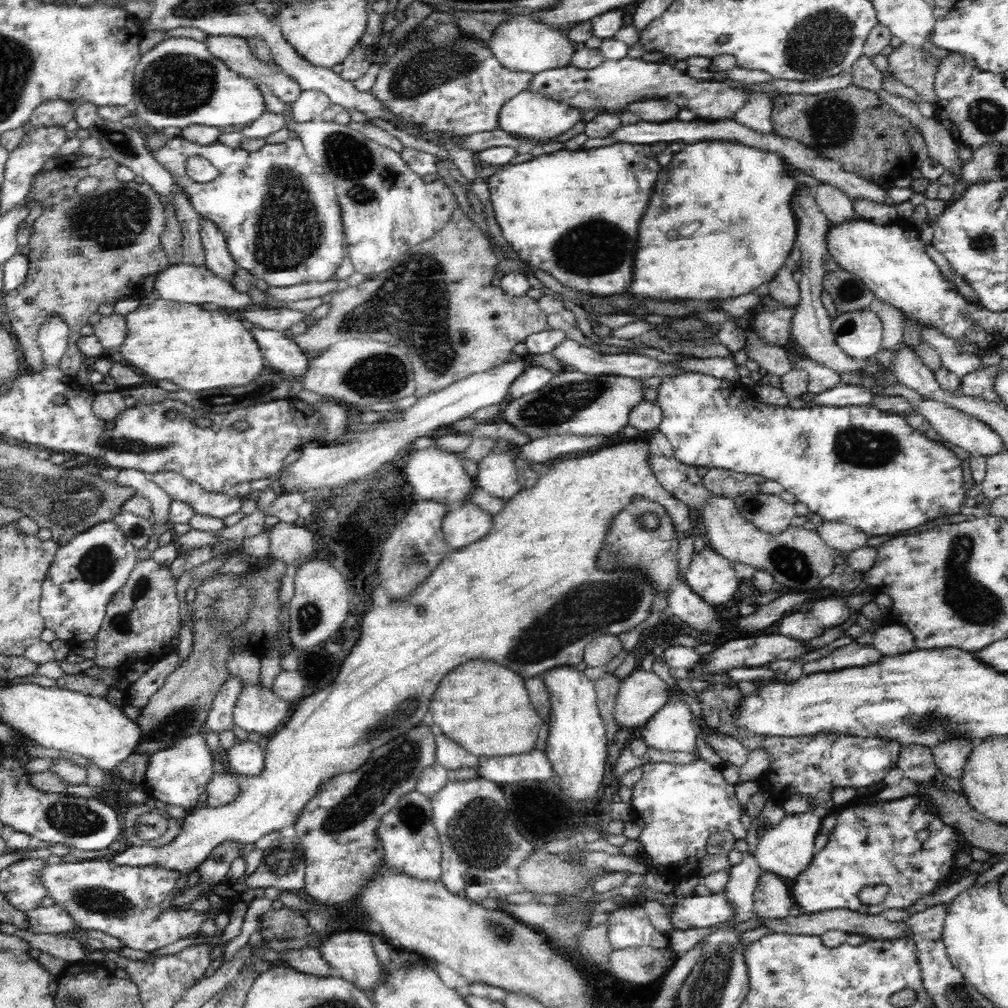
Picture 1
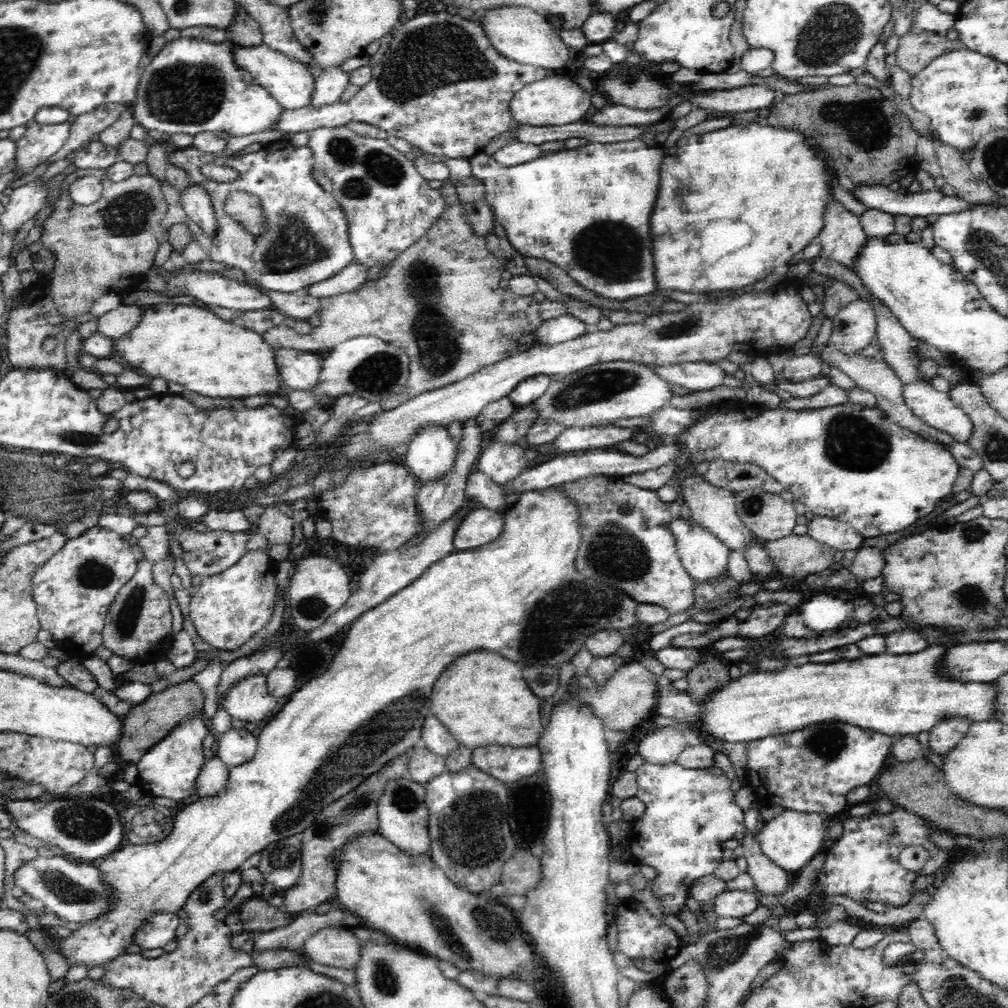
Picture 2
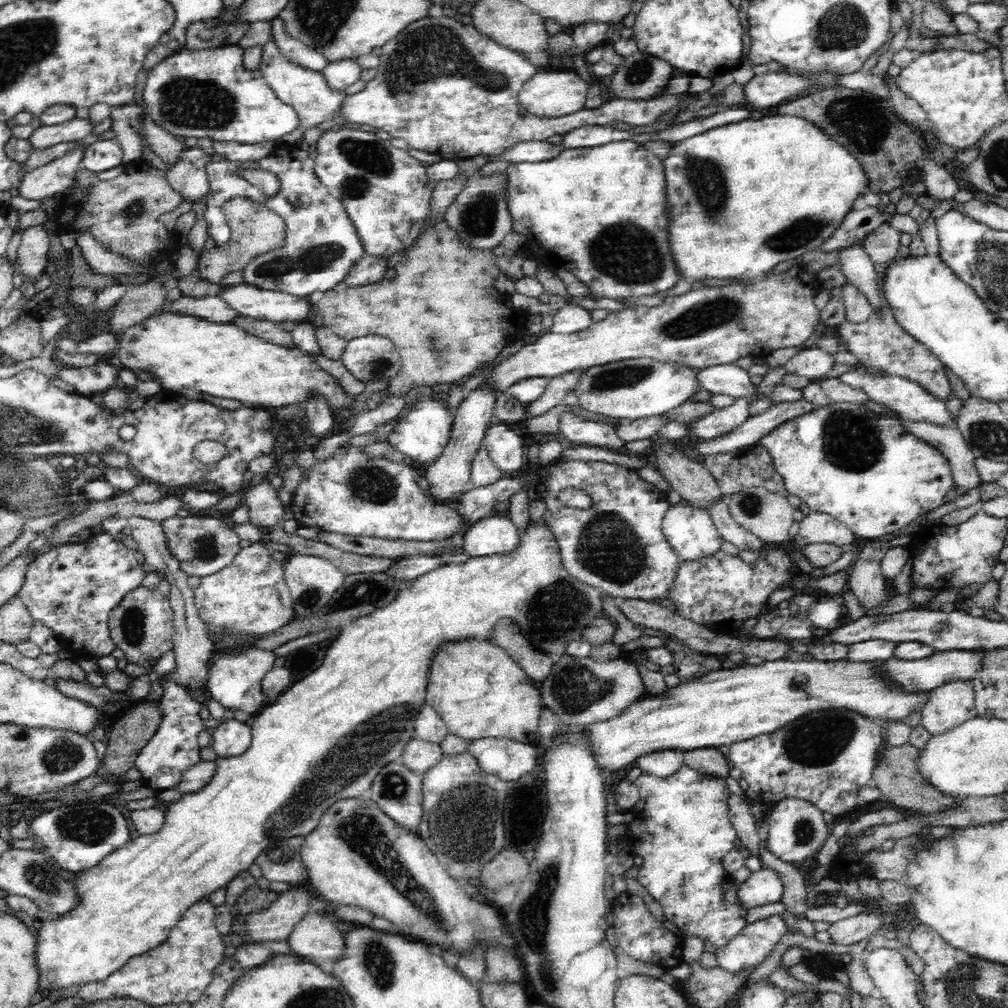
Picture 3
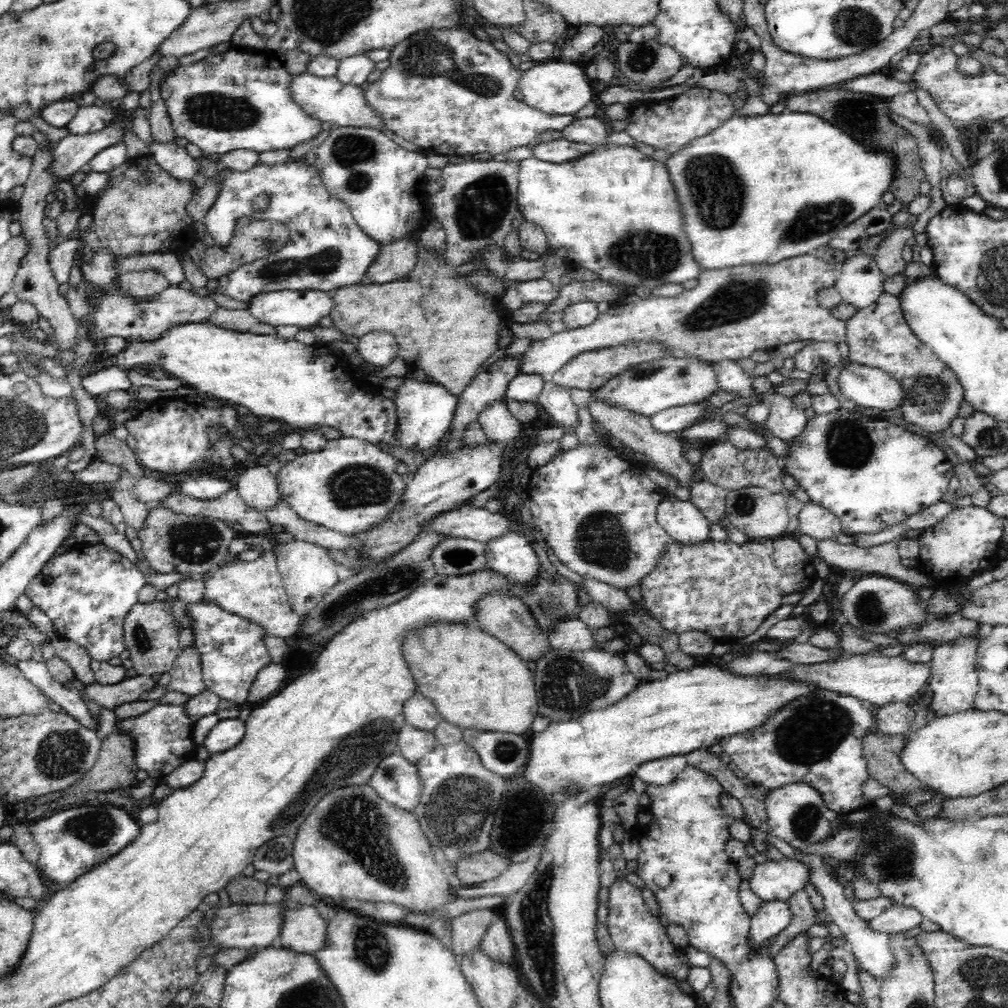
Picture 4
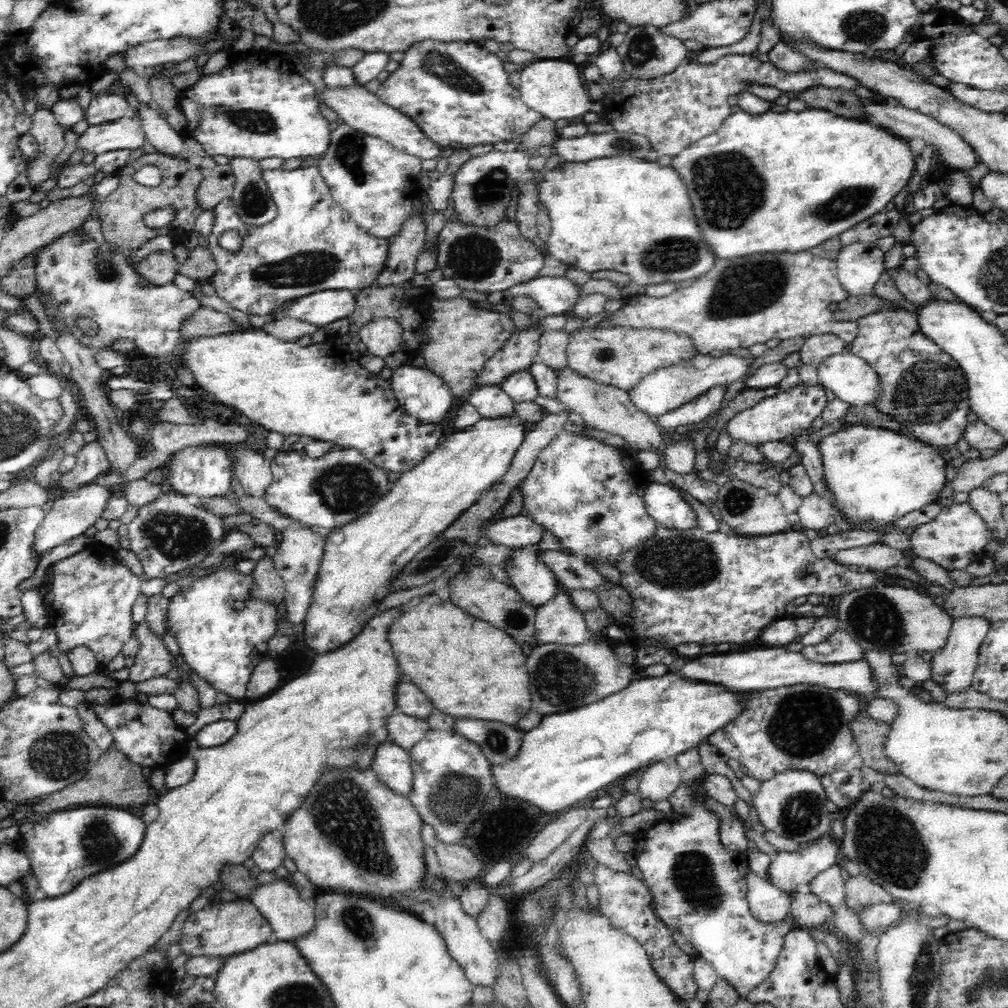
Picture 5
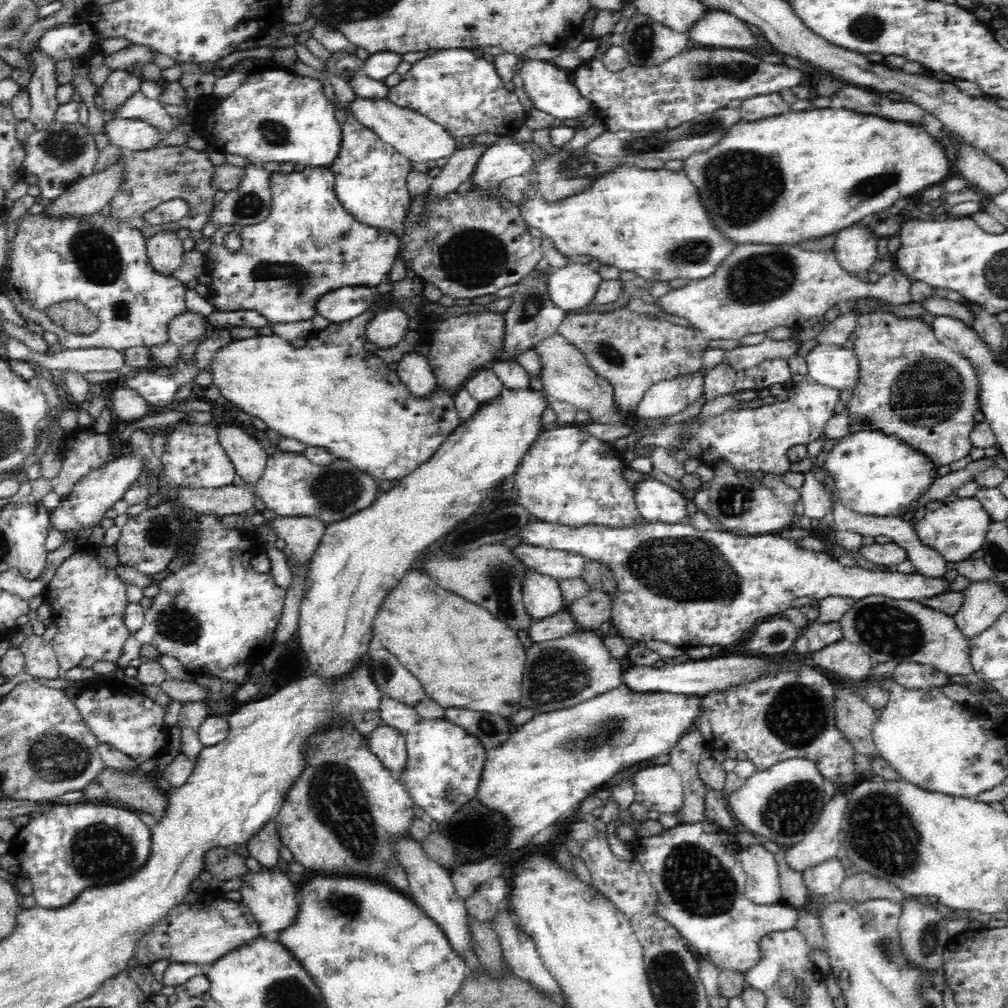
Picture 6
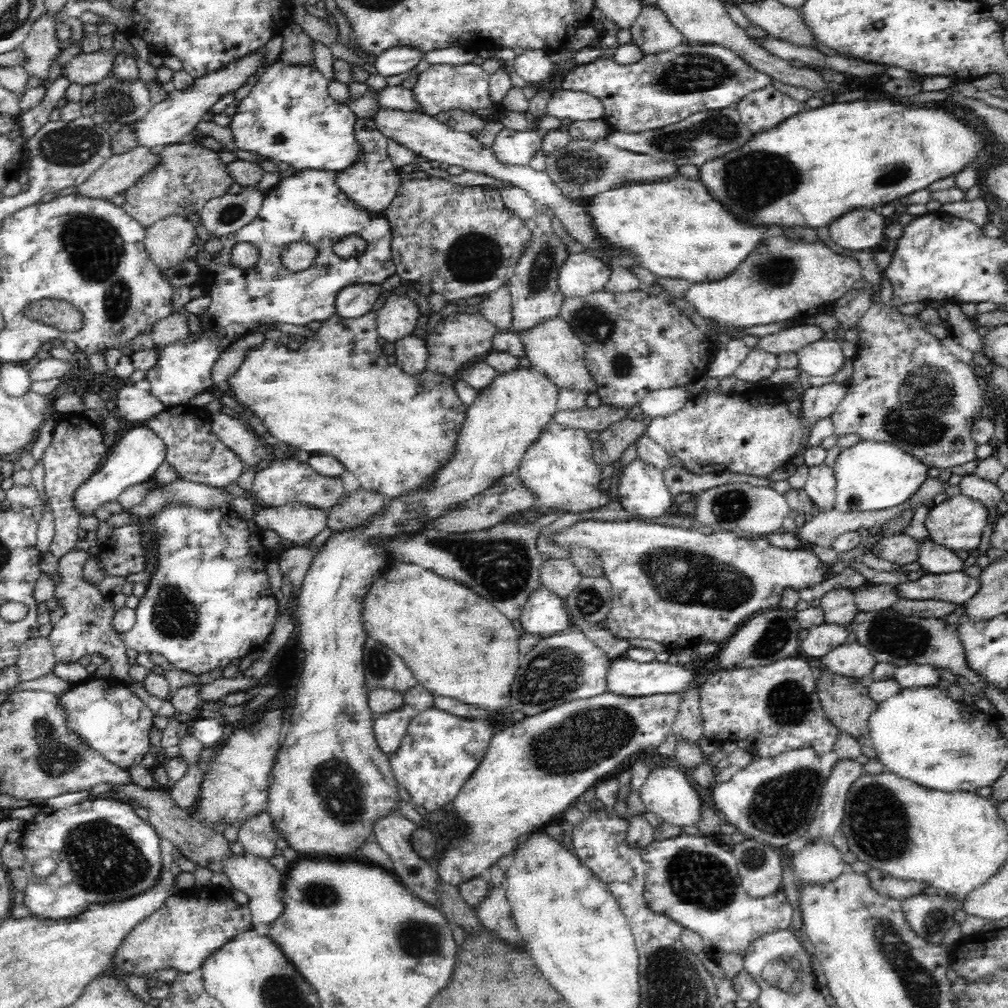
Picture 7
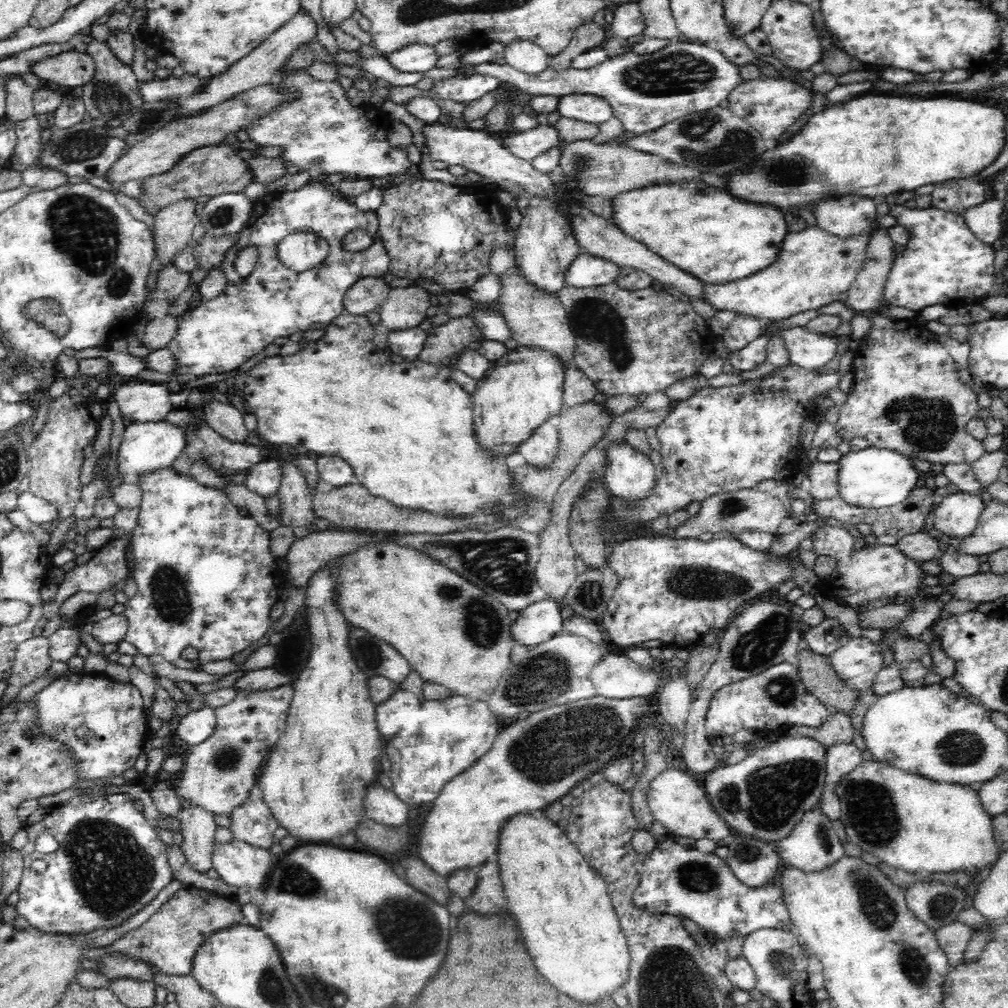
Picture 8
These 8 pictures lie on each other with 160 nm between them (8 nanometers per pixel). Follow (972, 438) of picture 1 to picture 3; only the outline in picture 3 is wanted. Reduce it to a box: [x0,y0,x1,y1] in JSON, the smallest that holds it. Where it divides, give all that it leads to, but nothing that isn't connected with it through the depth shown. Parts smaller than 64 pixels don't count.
[839,367,953,426]

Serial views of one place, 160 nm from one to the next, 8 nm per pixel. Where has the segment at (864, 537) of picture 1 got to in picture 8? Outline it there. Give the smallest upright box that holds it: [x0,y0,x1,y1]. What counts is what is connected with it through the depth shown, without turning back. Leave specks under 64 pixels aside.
[807,461,839,500]

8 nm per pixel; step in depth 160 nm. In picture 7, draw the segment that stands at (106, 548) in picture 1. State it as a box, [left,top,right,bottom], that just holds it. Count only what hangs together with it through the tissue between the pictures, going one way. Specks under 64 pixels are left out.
[47,545,180,750]

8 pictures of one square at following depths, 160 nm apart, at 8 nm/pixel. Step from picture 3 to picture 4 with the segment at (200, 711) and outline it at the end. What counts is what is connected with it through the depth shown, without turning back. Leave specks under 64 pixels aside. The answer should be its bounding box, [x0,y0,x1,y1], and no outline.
[115,704,196,783]

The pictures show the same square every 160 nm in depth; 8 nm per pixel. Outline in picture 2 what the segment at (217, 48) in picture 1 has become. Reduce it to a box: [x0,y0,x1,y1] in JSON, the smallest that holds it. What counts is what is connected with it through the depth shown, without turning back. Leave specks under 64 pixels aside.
[233,44,316,110]

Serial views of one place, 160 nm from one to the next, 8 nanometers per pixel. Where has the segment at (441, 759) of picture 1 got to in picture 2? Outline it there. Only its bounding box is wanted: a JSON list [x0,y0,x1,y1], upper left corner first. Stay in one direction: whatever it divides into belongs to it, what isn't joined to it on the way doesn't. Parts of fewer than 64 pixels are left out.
[420,715,460,758]

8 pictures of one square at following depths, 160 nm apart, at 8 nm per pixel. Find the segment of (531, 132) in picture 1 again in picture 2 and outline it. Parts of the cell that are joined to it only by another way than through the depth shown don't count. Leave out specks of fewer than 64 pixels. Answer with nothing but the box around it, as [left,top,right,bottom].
[509,73,592,126]

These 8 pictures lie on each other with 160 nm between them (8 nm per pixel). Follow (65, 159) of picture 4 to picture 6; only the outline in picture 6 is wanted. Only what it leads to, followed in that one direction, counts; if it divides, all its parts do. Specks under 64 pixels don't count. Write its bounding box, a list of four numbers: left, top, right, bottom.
[103,118,166,152]

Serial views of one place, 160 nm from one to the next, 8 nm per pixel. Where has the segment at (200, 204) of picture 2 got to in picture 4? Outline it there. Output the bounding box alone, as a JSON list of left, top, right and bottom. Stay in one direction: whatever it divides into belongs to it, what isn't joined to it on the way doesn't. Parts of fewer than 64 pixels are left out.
[148,140,200,180]

